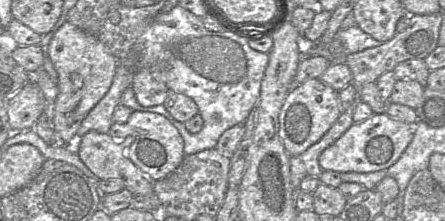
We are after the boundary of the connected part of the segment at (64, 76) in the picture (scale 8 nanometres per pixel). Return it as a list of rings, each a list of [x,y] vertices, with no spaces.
[[[67,21],[53,35],[48,55],[58,74],[58,95],[52,106],[51,124],[58,138],[74,144],[82,121],[108,92],[117,58],[100,40]]]

